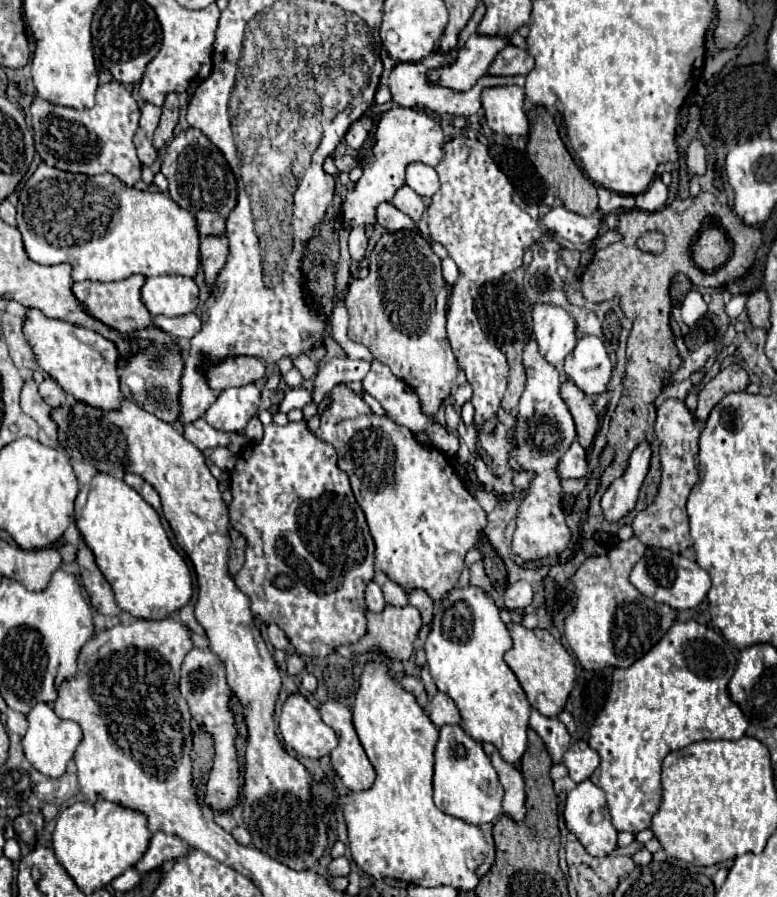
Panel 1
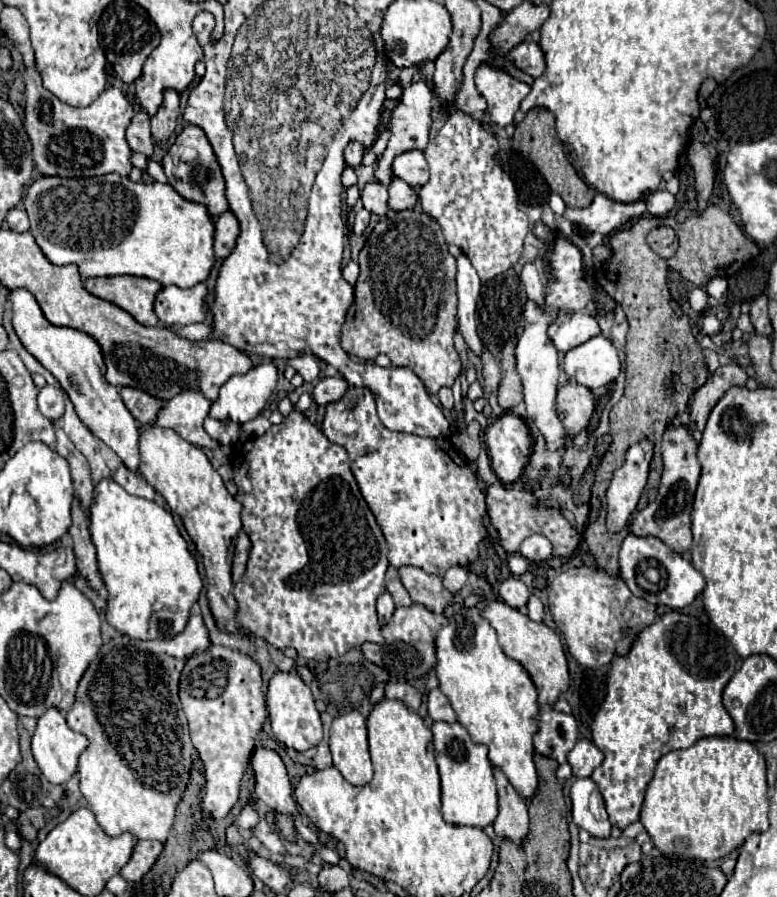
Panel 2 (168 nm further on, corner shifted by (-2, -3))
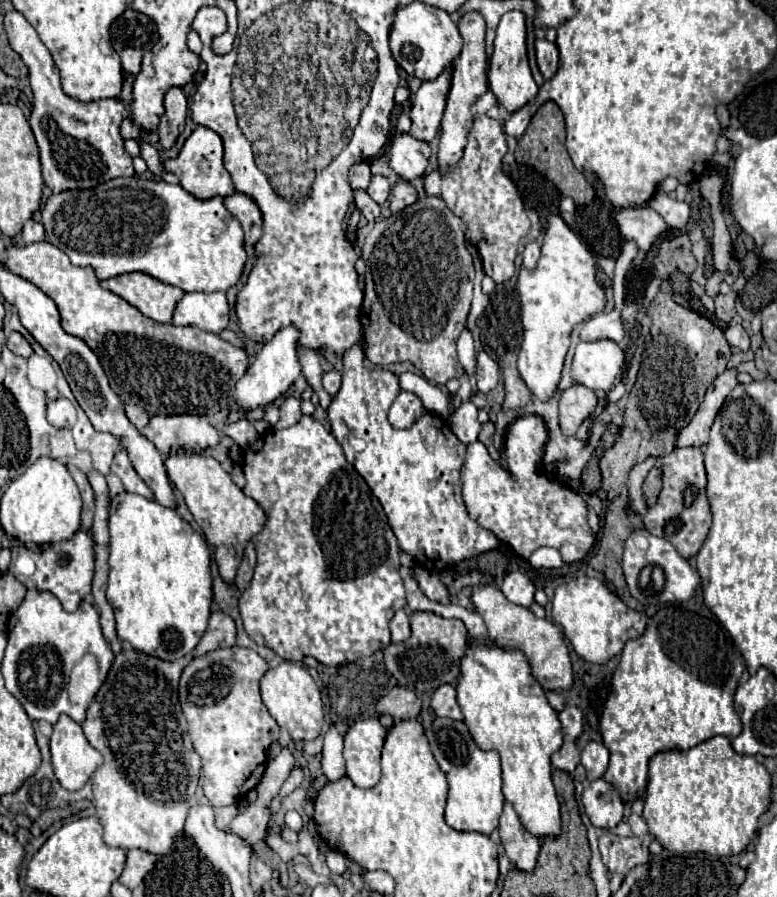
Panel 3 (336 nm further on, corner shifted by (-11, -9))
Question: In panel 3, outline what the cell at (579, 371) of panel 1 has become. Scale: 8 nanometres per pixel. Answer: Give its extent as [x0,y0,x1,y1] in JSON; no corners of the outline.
[570,338,622,394]

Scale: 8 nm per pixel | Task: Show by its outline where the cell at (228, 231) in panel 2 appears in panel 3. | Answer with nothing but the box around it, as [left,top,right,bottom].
[224,192,262,246]

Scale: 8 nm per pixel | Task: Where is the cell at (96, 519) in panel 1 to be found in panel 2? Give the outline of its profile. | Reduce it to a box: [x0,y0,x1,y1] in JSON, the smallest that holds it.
[89,478,203,640]

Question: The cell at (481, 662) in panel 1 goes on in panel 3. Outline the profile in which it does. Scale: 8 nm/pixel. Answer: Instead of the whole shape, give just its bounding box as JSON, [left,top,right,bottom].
[458,642,562,838]

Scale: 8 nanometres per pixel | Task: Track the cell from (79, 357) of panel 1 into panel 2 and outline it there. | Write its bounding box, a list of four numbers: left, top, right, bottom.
[11,290,139,472]

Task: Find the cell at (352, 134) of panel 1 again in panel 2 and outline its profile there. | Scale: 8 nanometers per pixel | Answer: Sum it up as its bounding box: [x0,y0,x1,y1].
[345,142,365,168]

